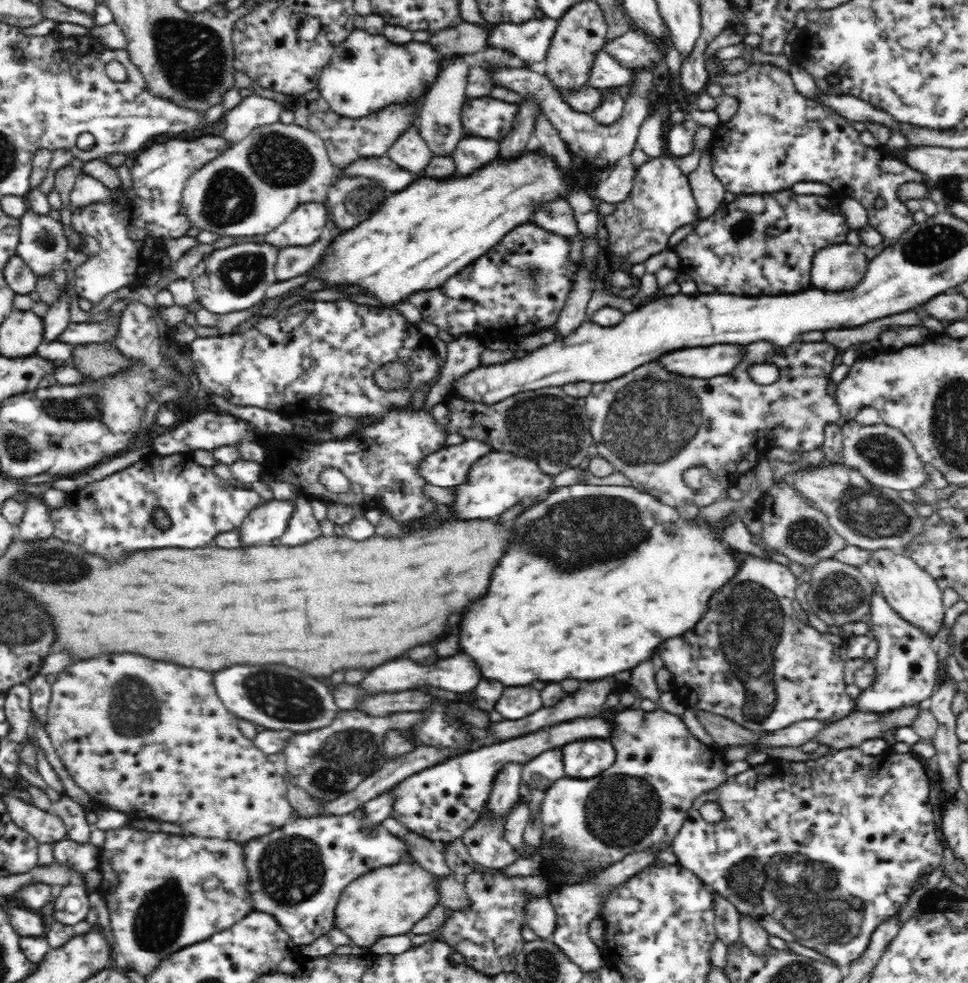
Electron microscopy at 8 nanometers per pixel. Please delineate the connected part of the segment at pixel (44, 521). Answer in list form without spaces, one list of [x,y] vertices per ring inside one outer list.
[[[22,498],[24,505],[24,514],[22,520],[16,527],[17,538],[26,542],[26,538],[44,538],[44,536],[52,536],[54,526],[50,520],[50,512],[48,506],[42,504],[36,498]]]

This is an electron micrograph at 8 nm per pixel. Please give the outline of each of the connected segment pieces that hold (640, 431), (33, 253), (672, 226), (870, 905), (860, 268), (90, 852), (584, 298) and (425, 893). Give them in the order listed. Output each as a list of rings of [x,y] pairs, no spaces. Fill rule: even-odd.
[[[759,341],[748,346],[746,355],[742,358],[742,361],[732,370],[732,372],[724,375],[716,375],[710,378],[692,377],[686,378],[686,376],[678,376],[678,374],[668,374],[666,368],[660,364],[660,362],[648,362],[644,366],[638,366],[636,370],[620,375],[620,378],[610,379],[608,382],[595,382],[592,383],[592,392],[586,397],[586,404],[584,404],[585,413],[588,415],[590,422],[590,430],[593,436],[593,442],[596,444],[596,450],[599,456],[602,456],[606,461],[610,460],[611,464],[614,464],[615,471],[622,473],[631,482],[631,486],[636,489],[644,490],[648,495],[658,498],[664,504],[670,504],[678,511],[684,509],[686,504],[696,504],[700,508],[708,506],[720,498],[724,499],[727,494],[733,494],[734,489],[737,486],[737,480],[741,475],[744,475],[747,471],[754,470],[756,464],[760,458],[766,454],[769,448],[778,447],[787,451],[797,450],[813,450],[824,442],[824,427],[827,424],[835,423],[841,412],[838,407],[838,403],[828,395],[831,390],[830,374],[833,368],[833,361],[842,352],[832,344],[828,342],[794,342],[791,346],[783,350],[781,354],[780,350],[772,346],[772,343],[765,341]],[[754,364],[774,364],[780,371],[780,376],[776,382],[767,385],[760,385],[752,381],[752,377],[749,375],[749,369]]]
[[[30,208],[20,217],[19,243],[17,255],[24,259],[37,277],[50,277],[62,264],[68,263],[68,249],[75,249],[70,243],[67,224],[48,216],[38,216]]]
[[[664,156],[660,158],[649,159],[640,167],[636,168],[636,174],[633,178],[633,185],[628,198],[615,204],[615,210],[612,214],[602,217],[600,227],[603,230],[603,243],[605,251],[609,256],[609,262],[617,270],[615,261],[618,259],[635,264],[645,262],[653,254],[658,254],[662,250],[669,249],[668,238],[681,226],[694,223],[698,218],[698,205],[692,194],[692,187],[688,176],[682,172],[678,164],[672,157]]]
[[[856,746],[845,749],[828,747],[826,755],[804,762],[792,762],[764,752],[764,758],[760,758],[760,762],[752,762],[746,772],[742,772],[738,776],[727,777],[724,784],[696,798],[693,806],[687,811],[687,818],[683,826],[671,843],[671,851],[676,855],[676,864],[690,870],[697,878],[700,878],[706,887],[711,887],[711,890],[731,902],[738,909],[739,914],[747,914],[748,917],[756,920],[769,935],[778,936],[786,943],[796,942],[800,946],[813,948],[830,958],[836,966],[849,966],[866,950],[870,944],[871,934],[876,927],[888,921],[888,918],[894,916],[907,902],[909,895],[918,886],[920,878],[930,875],[940,868],[944,846],[938,838],[934,808],[928,803],[928,798],[930,798],[928,775],[918,756],[913,752],[894,753],[890,748],[882,754],[871,755],[864,754],[863,750]],[[706,802],[717,802],[720,805],[724,812],[724,817],[720,822],[712,824],[712,822],[702,819],[700,807],[704,806]]]
[[[846,242],[816,250],[809,268],[812,288],[843,291],[856,286],[864,278],[869,263],[862,249]]]
[[[62,840],[54,843],[53,848],[54,861],[69,866],[74,876],[82,877],[99,865],[101,849],[90,842],[80,844],[72,840]]]
[[[582,270],[575,277],[575,286],[572,286],[568,301],[560,312],[559,319],[553,329],[556,331],[557,339],[565,338],[576,331],[584,321],[587,320],[586,304],[590,300],[593,291],[593,280],[587,270]]]
[[[402,861],[368,872],[343,891],[335,910],[337,927],[352,939],[351,946],[367,949],[383,936],[409,934],[412,926],[439,903],[437,878],[416,861]]]

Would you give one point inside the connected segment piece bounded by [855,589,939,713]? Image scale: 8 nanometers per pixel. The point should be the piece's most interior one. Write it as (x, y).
(906, 665)

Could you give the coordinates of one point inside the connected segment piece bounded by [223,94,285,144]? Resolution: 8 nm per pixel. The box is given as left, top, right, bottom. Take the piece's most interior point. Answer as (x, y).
(254, 111)

